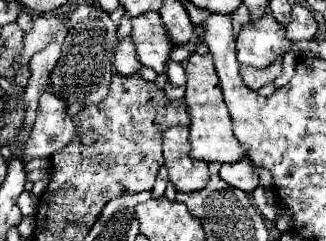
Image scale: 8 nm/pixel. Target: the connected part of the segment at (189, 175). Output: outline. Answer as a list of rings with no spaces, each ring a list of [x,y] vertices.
[[[175,125],[163,135],[163,157],[169,171],[169,181],[177,191],[193,193],[201,191],[209,181],[209,169],[205,161],[189,157],[189,127]]]

